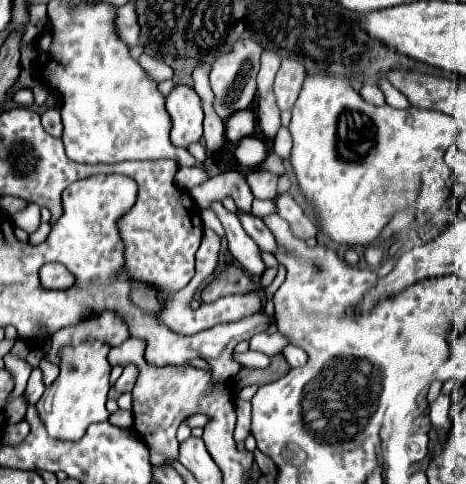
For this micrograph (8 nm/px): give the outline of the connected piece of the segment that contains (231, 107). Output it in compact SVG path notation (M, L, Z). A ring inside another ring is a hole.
M237 40L235 48L227 56L219 56L219 60L215 60L211 74L209 74L209 84L215 94L213 110L217 112L221 120L227 120L233 112L249 108L249 104L253 102L255 92L257 92L255 78L259 72L259 56L261 56L261 48L257 42Z

